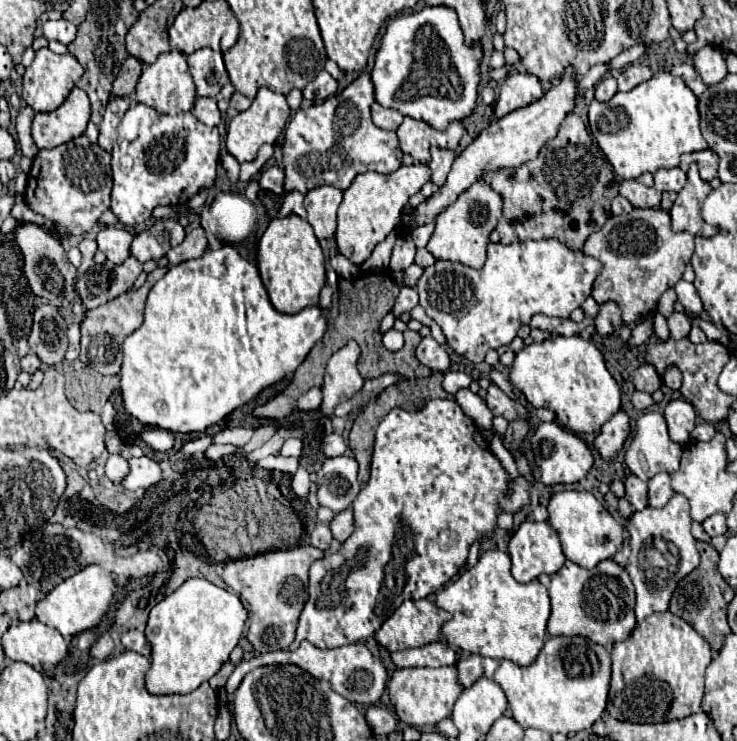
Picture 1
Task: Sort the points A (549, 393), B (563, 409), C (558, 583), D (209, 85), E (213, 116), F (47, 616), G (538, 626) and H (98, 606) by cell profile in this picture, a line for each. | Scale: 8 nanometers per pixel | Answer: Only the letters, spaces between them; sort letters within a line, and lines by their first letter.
A B
C
D
E
F H
G

